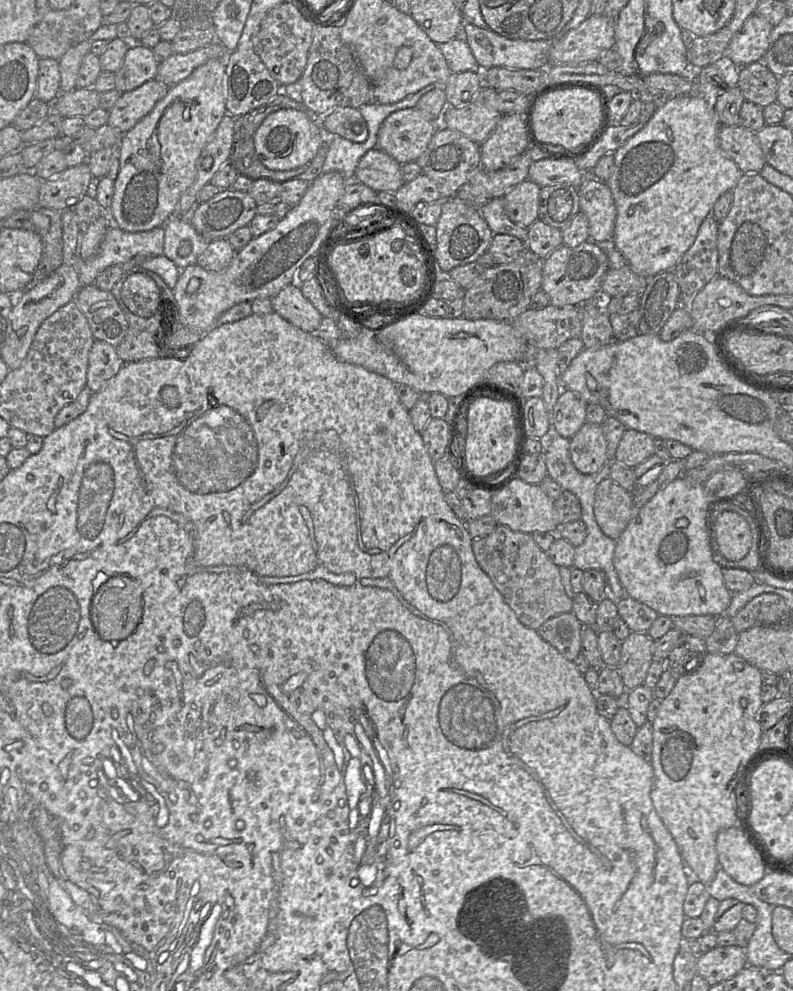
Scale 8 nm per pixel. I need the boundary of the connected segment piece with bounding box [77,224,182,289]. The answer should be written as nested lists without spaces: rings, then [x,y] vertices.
[[[112,224],[108,228],[98,252],[89,259],[77,262],[80,287],[93,284],[98,274],[107,267],[116,264],[136,264],[136,266],[141,266],[144,269],[157,273],[173,289],[182,269],[163,254],[164,238],[164,225],[148,231],[131,232]]]

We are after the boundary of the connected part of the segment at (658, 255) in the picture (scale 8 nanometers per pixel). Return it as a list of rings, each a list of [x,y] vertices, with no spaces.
[[[706,93],[679,95],[662,101],[648,122],[615,151],[613,171],[606,181],[616,206],[613,241],[626,259],[626,263],[636,274],[644,278],[650,278],[658,273],[673,270],[685,252],[693,245],[701,223],[712,212],[715,202],[725,192],[733,190],[741,179],[743,174],[741,170],[719,148],[717,133],[720,127],[721,123],[713,107],[712,96],[710,97]]]

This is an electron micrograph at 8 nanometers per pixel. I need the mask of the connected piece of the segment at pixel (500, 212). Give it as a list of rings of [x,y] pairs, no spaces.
[[[503,197],[493,198],[480,207],[480,212],[495,234],[508,234],[528,243],[528,228],[516,224],[507,216]]]

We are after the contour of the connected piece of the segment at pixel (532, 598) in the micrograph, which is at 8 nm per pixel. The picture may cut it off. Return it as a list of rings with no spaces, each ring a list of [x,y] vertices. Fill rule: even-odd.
[[[498,525],[490,534],[472,541],[474,556],[519,621],[534,630],[549,618],[571,612],[573,600],[566,594],[559,567],[530,534]]]

